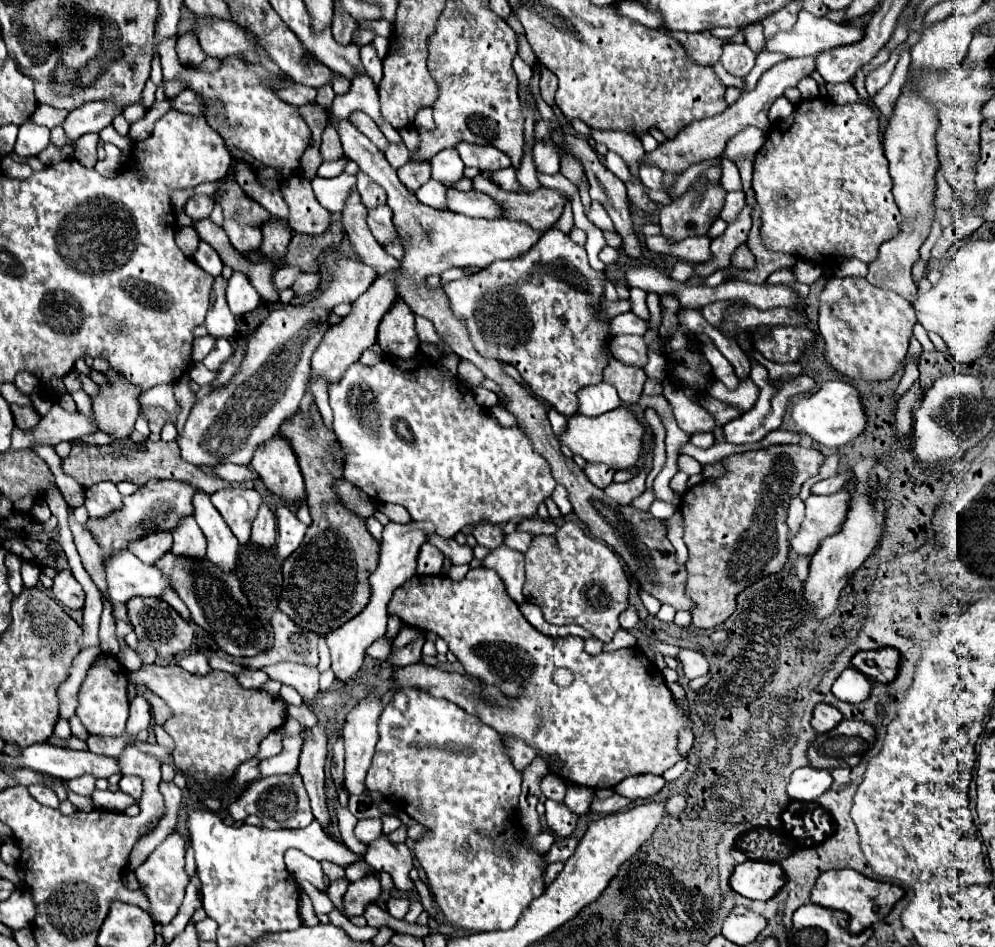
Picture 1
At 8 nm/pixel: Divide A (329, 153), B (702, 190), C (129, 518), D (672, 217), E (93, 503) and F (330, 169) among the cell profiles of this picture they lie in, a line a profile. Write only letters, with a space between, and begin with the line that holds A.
A
B D
C
E
F

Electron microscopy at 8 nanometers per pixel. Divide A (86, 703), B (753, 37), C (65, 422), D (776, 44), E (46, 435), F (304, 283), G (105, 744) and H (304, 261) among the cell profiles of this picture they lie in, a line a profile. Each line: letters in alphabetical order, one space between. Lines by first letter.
A
B
C E
D
F
G
H

